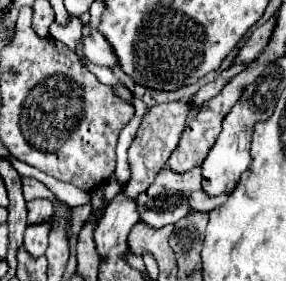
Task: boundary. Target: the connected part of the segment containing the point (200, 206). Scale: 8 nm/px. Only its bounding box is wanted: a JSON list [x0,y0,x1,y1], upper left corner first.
[189,191,227,213]

